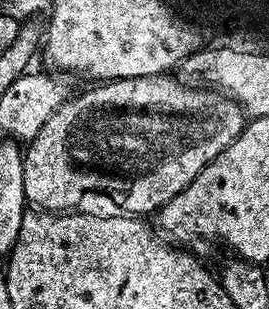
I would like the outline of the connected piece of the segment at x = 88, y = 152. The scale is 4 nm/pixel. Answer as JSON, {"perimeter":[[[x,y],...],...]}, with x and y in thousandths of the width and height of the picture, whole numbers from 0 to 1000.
{"perimeter":[[[595,243],[584,249],[454,249],[431,262],[387,262],[357,272],[357,288],[323,288],[312,301],[253,311],[230,340],[212,343],[197,359],[197,372],[182,372],[182,385],[152,411],[152,424],[130,440],[126,456],[97,472],[86,502],[86,550],[93,553],[93,631],[104,654],[126,673],[164,683],[201,683],[212,689],[242,689],[275,683],[283,689],[342,689],[364,702],[498,702],[506,696],[572,693],[606,673],[617,650],[636,650],[688,605],[703,605],[703,592],[717,592],[717,579],[751,553],[758,540],[792,515],[807,515],[807,502],[822,502],[822,489],[836,489],[836,476],[851,476],[851,463],[866,463],[866,450],[881,450],[896,437],[911,401],[911,369],[851,314],[833,314],[825,301],[784,282],[740,282],[755,288],[721,288],[710,275],[677,275],[658,252],[636,249],[651,243]]]}

